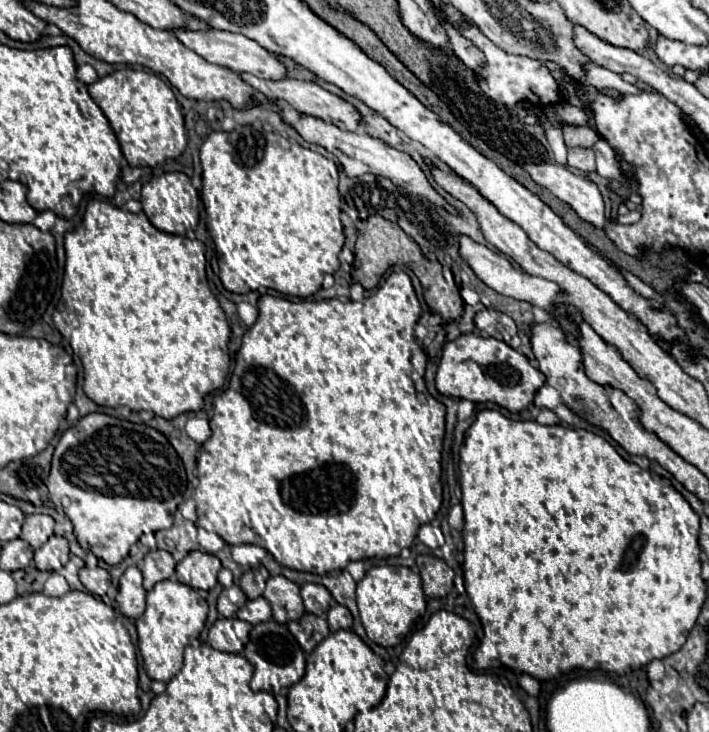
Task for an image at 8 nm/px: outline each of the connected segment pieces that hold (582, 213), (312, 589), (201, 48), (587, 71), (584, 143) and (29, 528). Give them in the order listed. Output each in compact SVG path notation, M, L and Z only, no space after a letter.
M522 164L522 168L532 176L532 180L548 188L556 198L570 204L578 216L596 228L606 226L604 202L594 182L576 176L566 166L560 164Z
M302 584L302 600L310 614L324 618L330 608L332 594L322 584Z
M186 26L168 30L170 34L174 34L174 38L178 38L186 48L196 50L202 58L206 58L212 64L230 68L234 72L250 72L258 78L270 78L270 80L282 80L286 78L286 66L282 62L278 62L268 50L264 50L258 42L242 36L242 34L234 34L234 32L226 32L226 30L190 30Z
M586 62L582 64L582 70L584 70L584 78L582 82L586 86L594 86L598 90L602 88L610 88L610 90L616 90L616 92L626 92L626 94L640 94L642 90L636 86L636 84L628 84L620 78L620 74L612 72L612 70L606 70L594 62Z
M564 126L562 128L564 132L564 140L566 140L566 146L572 148L572 146L582 146L582 148L592 148L596 144L596 140L600 138L594 128L580 128L580 126Z
M28 514L22 524L20 538L32 548L40 548L54 534L54 518L46 514Z

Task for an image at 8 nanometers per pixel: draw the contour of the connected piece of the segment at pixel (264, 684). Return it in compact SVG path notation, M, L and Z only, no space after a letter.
M274 620L260 622L252 628L250 640L242 650L242 656L254 666L254 676L250 682L252 690L266 690L278 694L282 688L290 688L294 682L298 682L304 674L304 650L288 632L288 628Z

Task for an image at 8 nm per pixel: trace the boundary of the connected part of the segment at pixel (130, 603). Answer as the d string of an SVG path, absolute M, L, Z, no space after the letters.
M130 566L120 578L120 588L116 594L120 612L128 618L142 616L144 598L146 598L146 590L142 588L142 572L138 570L138 566Z

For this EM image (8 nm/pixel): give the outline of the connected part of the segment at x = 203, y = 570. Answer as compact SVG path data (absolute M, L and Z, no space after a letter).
M190 552L176 564L176 578L196 590L210 590L218 582L220 560L208 552Z

